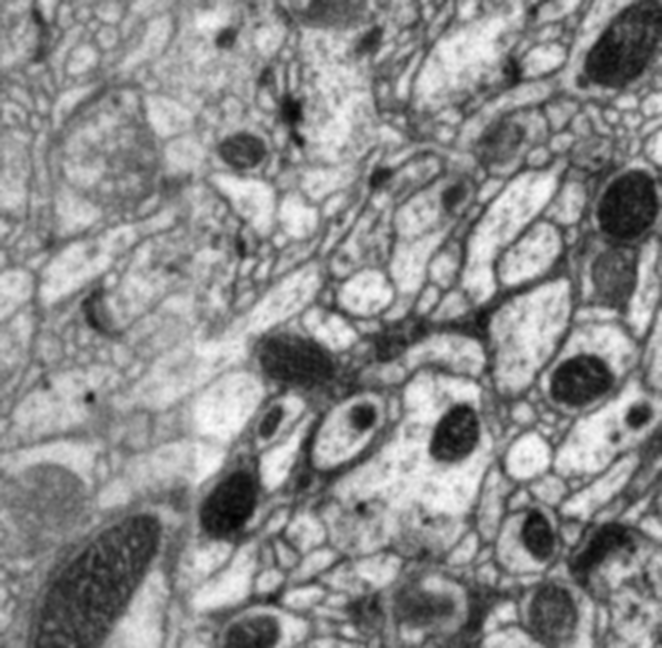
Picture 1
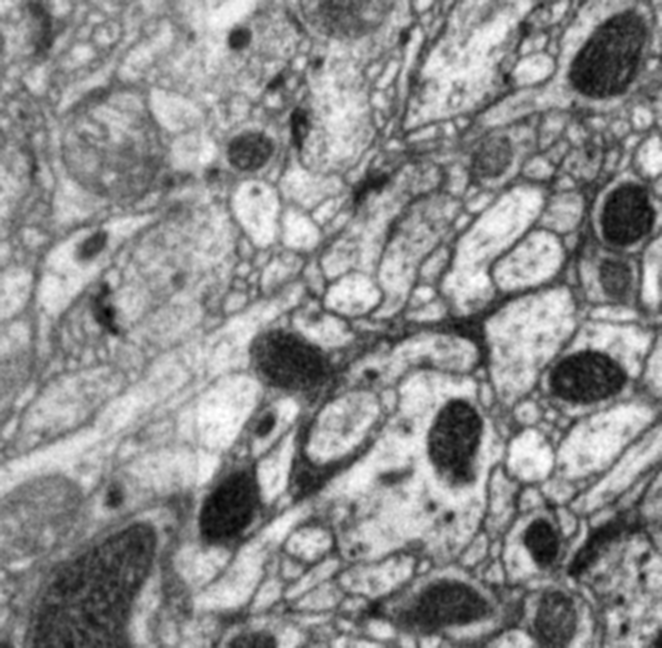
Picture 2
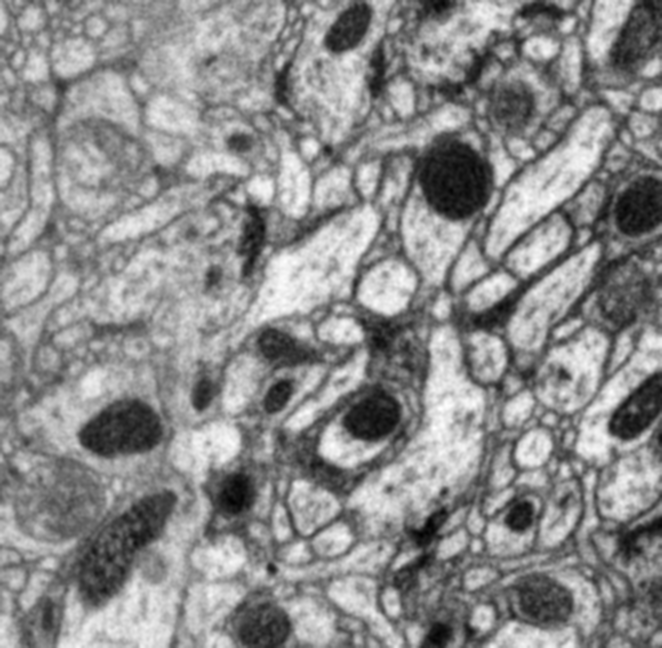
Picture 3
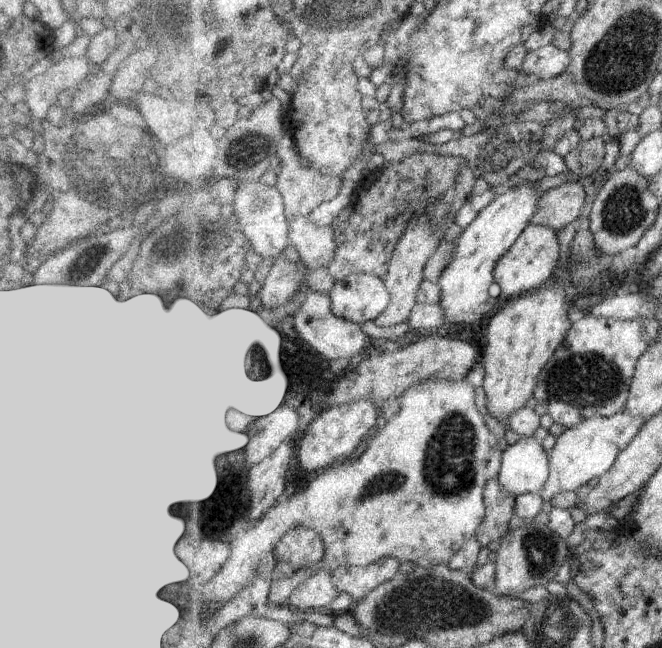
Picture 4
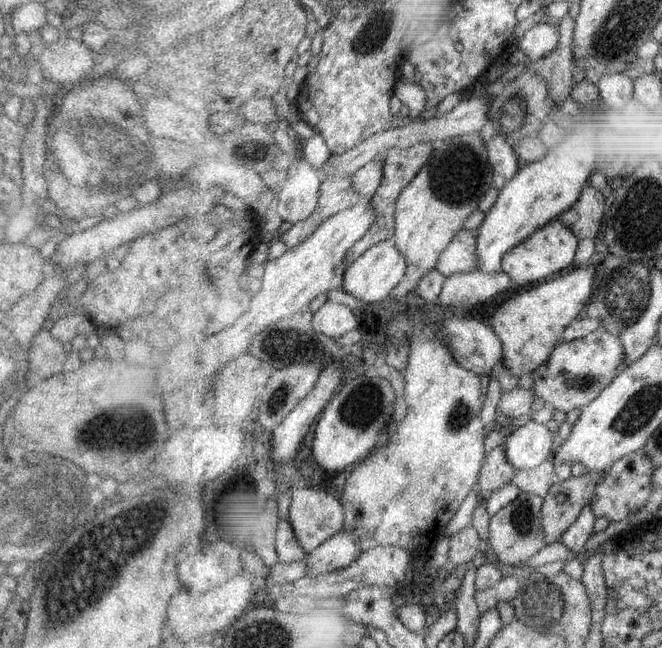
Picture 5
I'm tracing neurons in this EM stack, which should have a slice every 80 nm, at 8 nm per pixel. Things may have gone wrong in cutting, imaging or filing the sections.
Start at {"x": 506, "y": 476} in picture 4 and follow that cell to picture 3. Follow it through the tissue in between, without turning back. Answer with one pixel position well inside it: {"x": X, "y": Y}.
{"x": 534, "y": 449}

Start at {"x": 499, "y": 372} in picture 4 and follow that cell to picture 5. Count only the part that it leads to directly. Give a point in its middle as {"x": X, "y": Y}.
{"x": 530, "y": 326}

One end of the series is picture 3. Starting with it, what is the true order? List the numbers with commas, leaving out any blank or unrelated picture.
3, 5, 1, 2, 4

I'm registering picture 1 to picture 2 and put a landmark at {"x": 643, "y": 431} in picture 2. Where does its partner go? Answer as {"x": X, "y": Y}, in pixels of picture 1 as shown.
{"x": 638, "y": 434}

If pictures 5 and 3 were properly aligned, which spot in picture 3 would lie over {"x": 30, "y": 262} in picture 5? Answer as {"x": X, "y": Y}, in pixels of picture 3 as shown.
{"x": 39, "y": 270}

